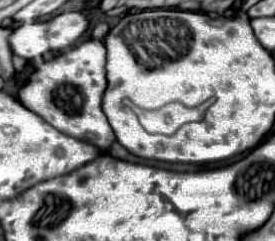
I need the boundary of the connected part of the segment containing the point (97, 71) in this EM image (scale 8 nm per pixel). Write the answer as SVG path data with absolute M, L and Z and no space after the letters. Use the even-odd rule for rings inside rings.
M84 40L68 52L40 64L28 78L28 82L18 90L20 102L42 116L48 124L60 132L86 140L98 148L108 148L116 142L112 126L102 112L102 94L106 90L106 46L102 40Z

